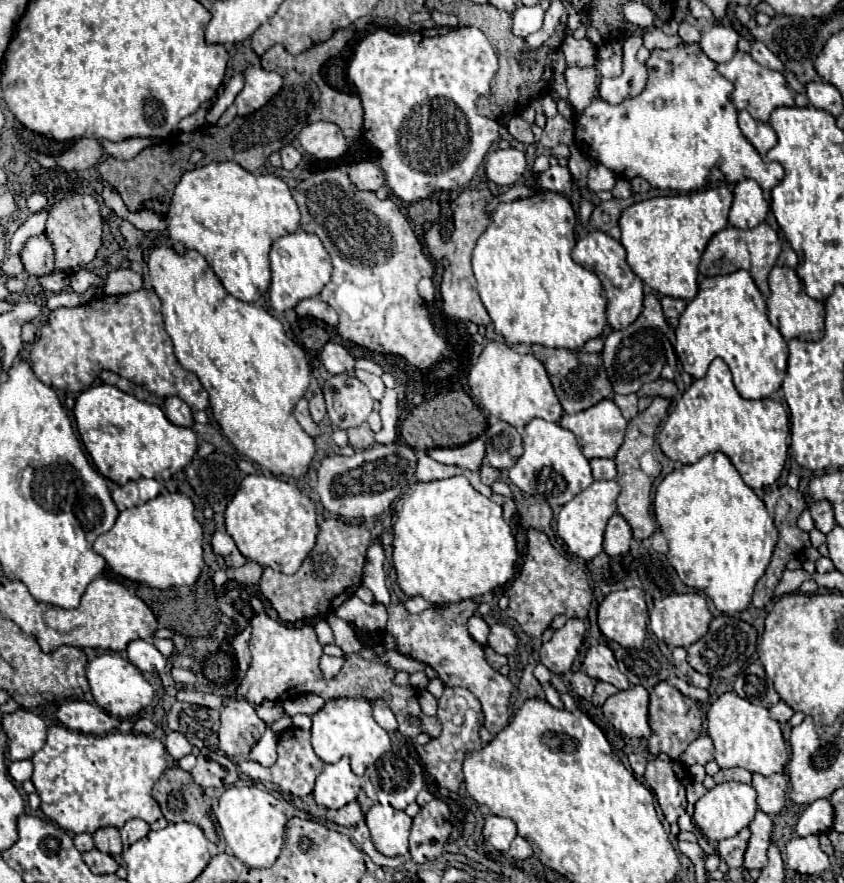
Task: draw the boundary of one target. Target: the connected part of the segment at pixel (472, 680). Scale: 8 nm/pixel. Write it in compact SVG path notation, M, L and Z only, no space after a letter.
M464 600L458 604L450 604L446 608L434 606L420 614L410 614L404 608L404 604L398 602L398 604L388 606L386 630L396 636L398 650L402 654L432 666L446 686L468 688L482 702L484 726L494 736L502 728L506 728L506 724L510 722L508 706L510 706L510 696L512 696L514 684L508 676L502 676L488 666L482 646L468 634L466 622L476 612L476 608L478 608L476 602Z

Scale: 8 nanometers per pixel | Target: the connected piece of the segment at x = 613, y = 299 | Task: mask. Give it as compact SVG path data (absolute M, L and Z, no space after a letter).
M596 230L590 232L586 238L578 240L576 248L572 250L572 260L582 264L584 268L590 268L596 272L596 276L602 282L602 296L606 298L606 318L608 324L614 330L622 330L626 326L630 326L638 314L642 312L642 280L630 270L630 266L626 264L626 250L620 242L612 240L608 234Z

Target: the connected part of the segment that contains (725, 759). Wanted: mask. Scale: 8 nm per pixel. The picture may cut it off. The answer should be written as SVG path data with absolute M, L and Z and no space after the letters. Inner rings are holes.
M726 692L712 702L708 710L708 736L714 742L720 768L740 766L752 774L772 776L784 772L784 764L788 762L788 748L780 724L770 718L768 708L756 706L734 692Z

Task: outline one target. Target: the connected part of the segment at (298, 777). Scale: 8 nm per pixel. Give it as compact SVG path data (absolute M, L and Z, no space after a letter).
M288 728L278 736L278 760L274 766L264 768L254 760L242 760L240 770L250 776L252 780L260 780L260 782L272 782L276 786L280 786L282 790L294 794L294 796L308 796L314 790L314 782L318 778L318 774L324 770L324 762L314 754L312 744L310 744L310 730L302 730L302 728Z

